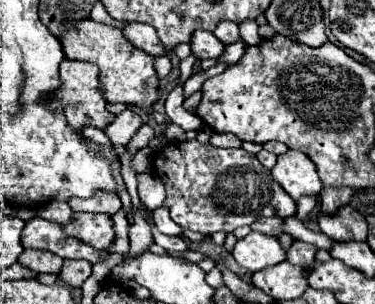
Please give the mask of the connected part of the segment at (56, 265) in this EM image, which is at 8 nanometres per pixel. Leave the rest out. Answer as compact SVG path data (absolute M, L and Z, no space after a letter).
M24 249L22 255L18 257L18 263L36 271L36 273L60 273L62 267L62 257L42 251L42 249Z

